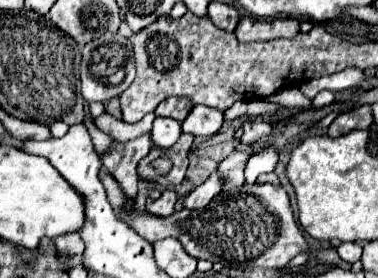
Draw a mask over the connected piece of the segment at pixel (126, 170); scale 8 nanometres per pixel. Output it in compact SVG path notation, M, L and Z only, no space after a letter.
M143 134L125 144L115 142L113 152L103 156L103 166L115 176L127 198L137 196L137 164L141 158L147 156L149 150L151 150L151 136Z

